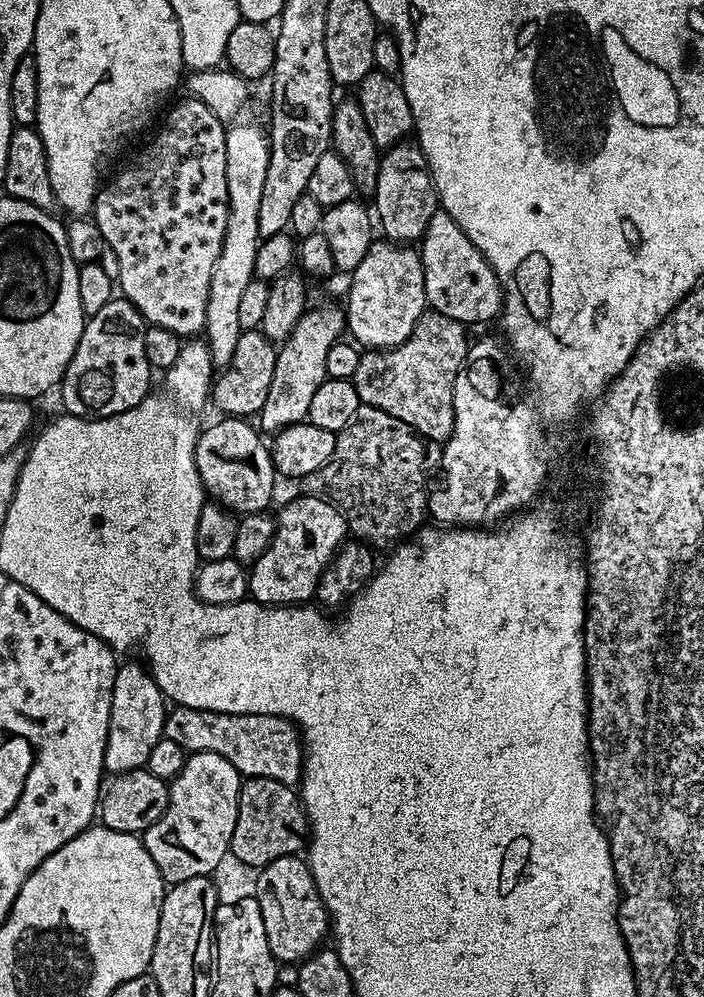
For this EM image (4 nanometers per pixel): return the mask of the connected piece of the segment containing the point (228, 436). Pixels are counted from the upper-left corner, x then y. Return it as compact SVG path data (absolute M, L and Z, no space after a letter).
M220 418L217 424L207 425L196 439L196 469L204 491L233 514L264 512L278 481L265 437L248 424L244 418Z

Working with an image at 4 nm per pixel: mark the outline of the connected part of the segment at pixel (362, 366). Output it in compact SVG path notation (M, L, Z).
M425 310L406 342L402 342L397 348L368 350L361 355L358 370L354 370L351 379L358 390L360 403L386 410L386 414L398 418L398 422L406 422L406 426L419 432L426 440L448 440L454 430L454 378L466 358L470 343L470 336L464 332L467 332L465 325L454 322L454 318L446 318L446 314Z

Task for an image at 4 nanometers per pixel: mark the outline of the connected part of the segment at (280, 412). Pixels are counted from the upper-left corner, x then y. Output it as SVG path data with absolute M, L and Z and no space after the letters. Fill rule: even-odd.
M324 304L321 308L305 311L304 317L294 326L290 338L279 345L274 362L274 378L270 381L270 391L266 402L258 413L258 428L261 433L275 434L291 424L302 424L308 419L310 402L318 391L318 386L328 379L326 354L334 346L346 328L346 312L343 307L335 308Z

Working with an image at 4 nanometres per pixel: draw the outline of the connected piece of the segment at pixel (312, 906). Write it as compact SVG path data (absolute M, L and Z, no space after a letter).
M303 855L274 858L274 862L259 869L255 897L258 910L262 910L262 926L266 926L270 954L281 965L299 965L325 943L324 935L327 937L330 932L330 917Z

